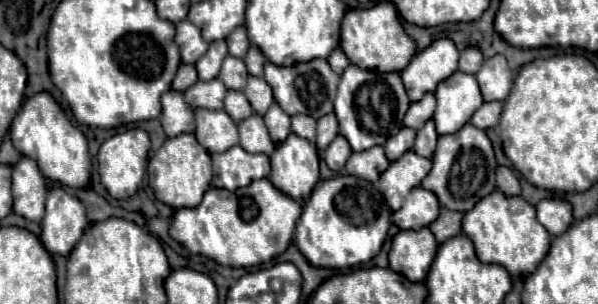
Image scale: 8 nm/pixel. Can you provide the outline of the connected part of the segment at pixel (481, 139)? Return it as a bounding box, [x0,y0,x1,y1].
[421,123,495,211]

